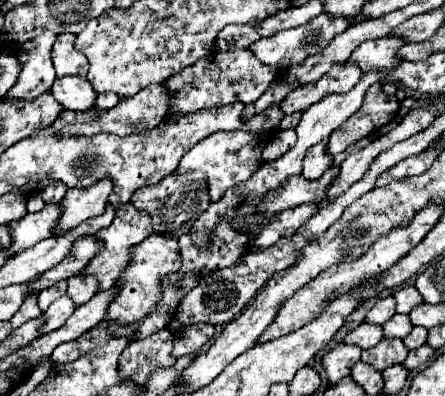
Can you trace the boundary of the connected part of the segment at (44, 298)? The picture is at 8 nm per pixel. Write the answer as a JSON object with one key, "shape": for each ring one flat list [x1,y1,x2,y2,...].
{"shape":[[57,281,57,283,53,283,51,287,47,287,47,289,43,289,39,295,37,295,37,301,39,301,39,309,41,311,45,311,55,299,59,299,61,295,65,295,65,287,67,283,65,281]]}

